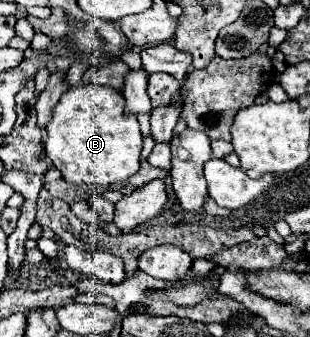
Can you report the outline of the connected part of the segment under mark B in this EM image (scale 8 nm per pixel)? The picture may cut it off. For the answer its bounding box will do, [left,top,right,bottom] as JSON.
[44,84,140,184]

